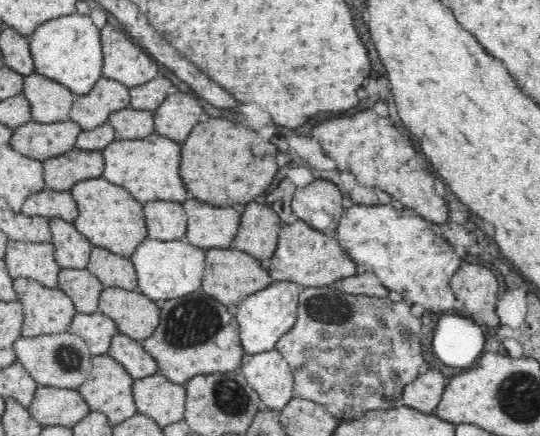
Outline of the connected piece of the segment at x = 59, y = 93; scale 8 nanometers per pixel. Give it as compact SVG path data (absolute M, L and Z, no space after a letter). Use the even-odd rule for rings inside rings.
M35 73L24 78L23 95L31 103L33 120L43 124L66 121L76 98L67 87Z

